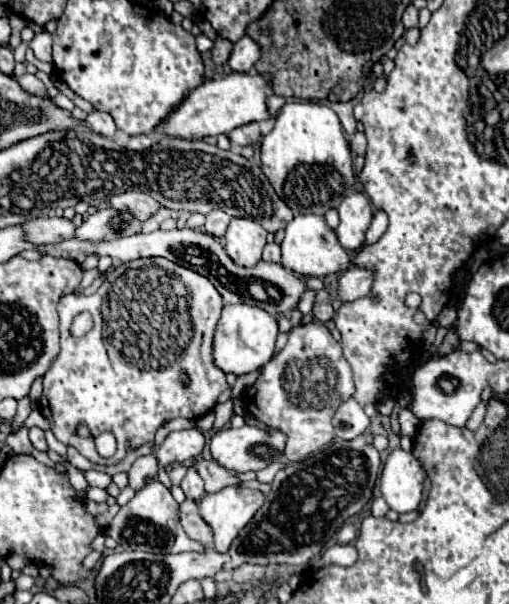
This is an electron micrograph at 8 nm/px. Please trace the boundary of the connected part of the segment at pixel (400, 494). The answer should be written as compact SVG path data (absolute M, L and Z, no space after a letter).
M402 447L394 449L380 477L380 491L388 507L396 513L414 511L422 499L422 483L426 477L426 469L412 451L404 451Z

